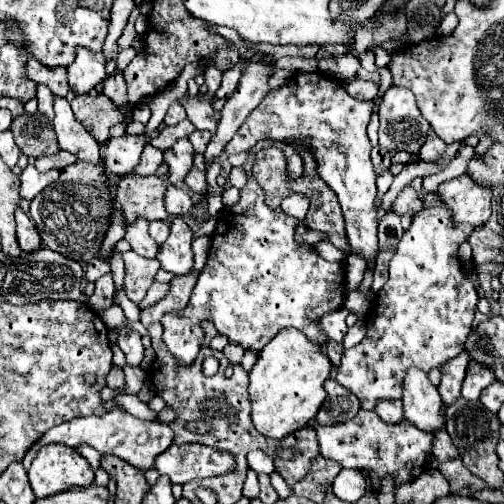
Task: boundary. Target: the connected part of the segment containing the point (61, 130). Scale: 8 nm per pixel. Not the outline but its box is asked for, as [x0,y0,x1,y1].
[54,98,98,164]

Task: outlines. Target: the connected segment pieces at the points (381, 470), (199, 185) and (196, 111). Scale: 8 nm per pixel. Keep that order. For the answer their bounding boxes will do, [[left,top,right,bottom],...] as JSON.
[[314,410,432,486],[184,154,208,194],[178,94,220,132]]

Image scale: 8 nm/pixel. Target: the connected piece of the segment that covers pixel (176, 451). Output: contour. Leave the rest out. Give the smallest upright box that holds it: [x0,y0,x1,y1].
[156,444,234,484]

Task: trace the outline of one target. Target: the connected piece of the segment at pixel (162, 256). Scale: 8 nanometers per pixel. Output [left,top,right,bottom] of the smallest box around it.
[158,218,194,276]

